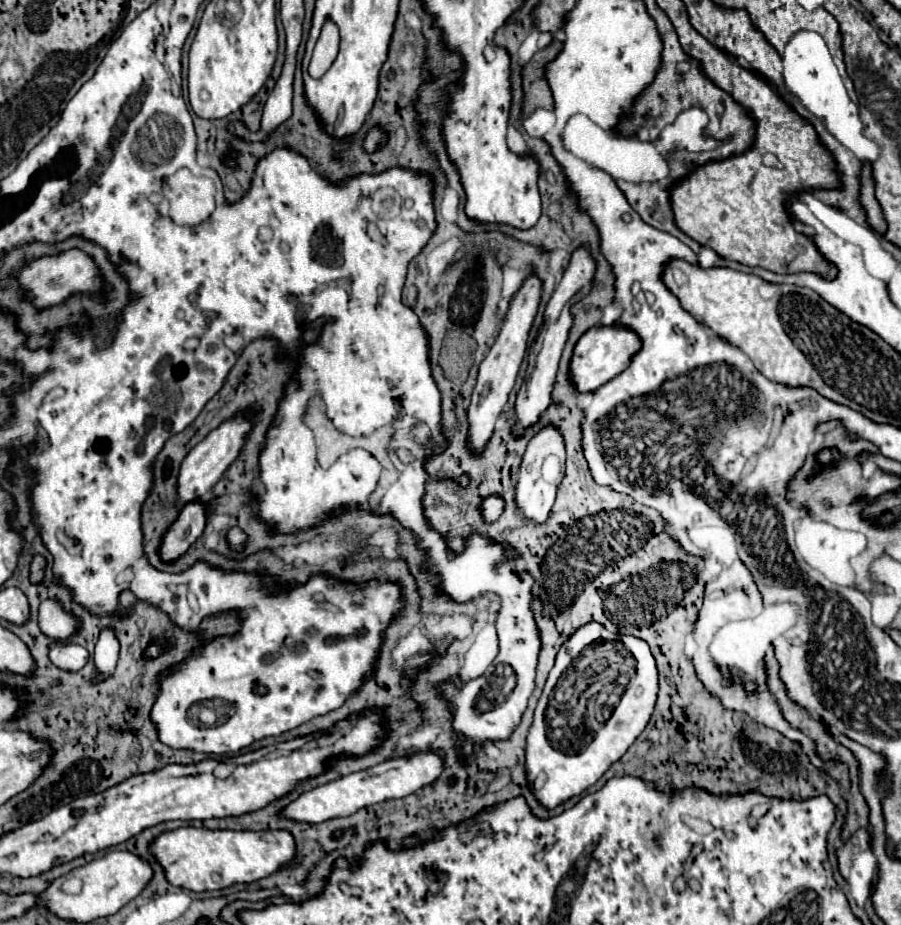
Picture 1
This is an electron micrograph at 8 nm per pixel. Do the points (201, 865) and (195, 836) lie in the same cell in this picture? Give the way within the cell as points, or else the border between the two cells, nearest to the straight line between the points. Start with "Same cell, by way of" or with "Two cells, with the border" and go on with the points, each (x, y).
Same cell, by way of (198, 851)

